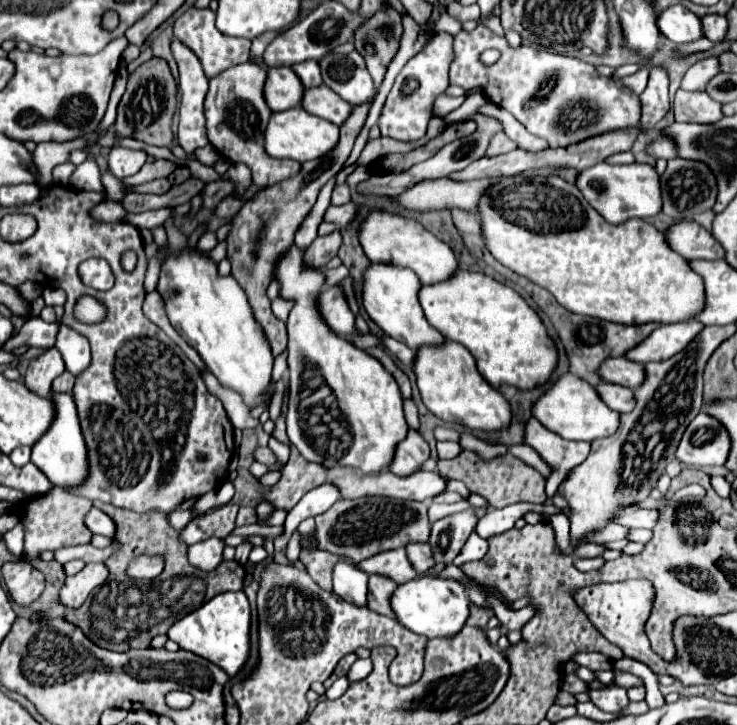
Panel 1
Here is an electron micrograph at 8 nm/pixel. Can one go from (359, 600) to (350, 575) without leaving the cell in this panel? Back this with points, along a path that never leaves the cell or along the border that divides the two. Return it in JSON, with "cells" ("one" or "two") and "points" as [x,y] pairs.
{"cells":"one","points":[[358,588]]}

